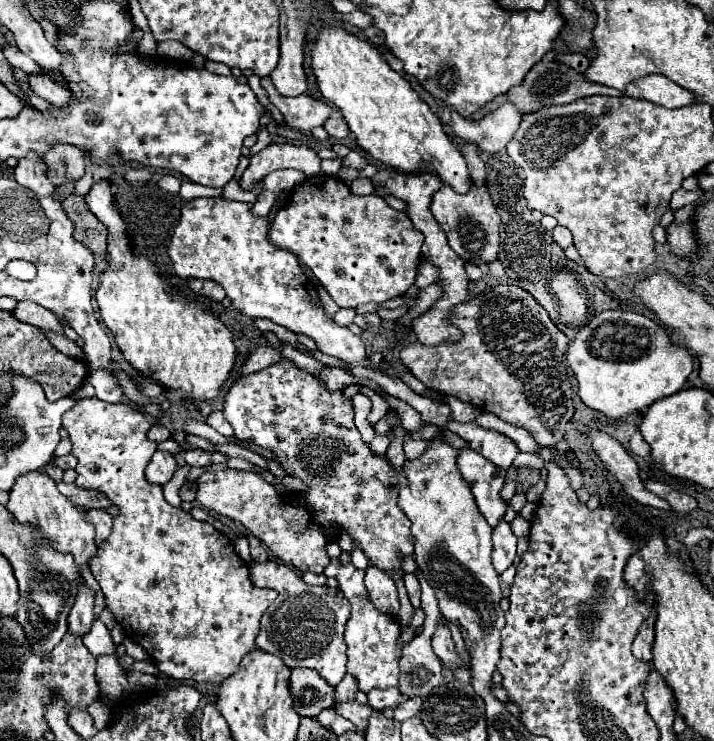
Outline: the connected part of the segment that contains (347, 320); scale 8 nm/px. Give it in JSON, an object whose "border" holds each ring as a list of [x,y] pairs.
{"border":[[[340,308],[334,317],[334,321],[342,327],[348,327],[353,322],[356,312],[352,308]]]}

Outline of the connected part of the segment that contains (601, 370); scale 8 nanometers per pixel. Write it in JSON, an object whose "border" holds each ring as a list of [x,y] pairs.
{"border":[[[604,311],[584,325],[566,351],[578,381],[578,397],[586,407],[610,419],[644,411],[654,401],[680,391],[692,373],[692,355],[674,343],[664,327],[640,313]]]}

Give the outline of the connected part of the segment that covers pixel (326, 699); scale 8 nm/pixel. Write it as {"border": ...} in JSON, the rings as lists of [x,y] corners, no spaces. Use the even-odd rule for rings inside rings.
{"border":[[[292,669],[290,691],[294,709],[300,717],[316,717],[322,709],[328,709],[334,703],[334,687],[320,679],[312,669]]]}

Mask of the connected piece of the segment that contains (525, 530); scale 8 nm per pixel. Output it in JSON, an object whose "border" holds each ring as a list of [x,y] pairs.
{"border":[[[516,515],[516,519],[512,521],[510,529],[512,529],[512,533],[514,533],[516,537],[526,537],[526,535],[530,533],[530,523],[528,523],[524,517]]]}

